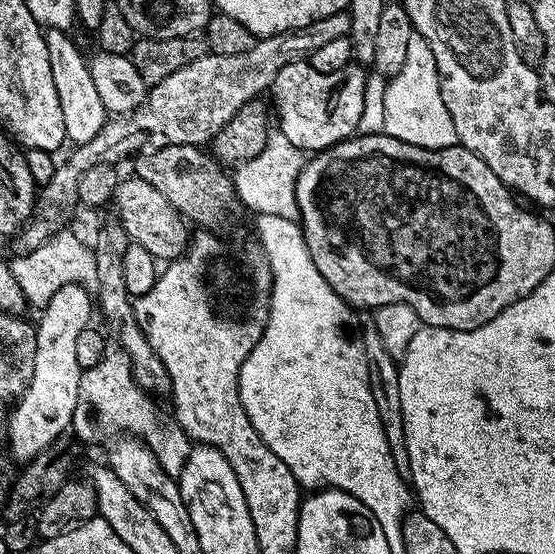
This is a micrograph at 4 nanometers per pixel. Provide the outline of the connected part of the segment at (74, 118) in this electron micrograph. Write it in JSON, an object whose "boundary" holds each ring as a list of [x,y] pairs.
{"boundary":[[[48,29],[45,31],[45,40],[47,41],[47,57],[51,61],[51,77],[55,81],[55,93],[59,93],[59,105],[63,108],[63,129],[65,138],[70,144],[78,145],[80,143],[90,142],[99,129],[105,125],[107,112],[103,101],[99,101],[99,92],[95,89],[95,81],[91,81],[87,55],[77,48],[77,43],[73,40],[74,36],[68,31],[59,29]]]}

